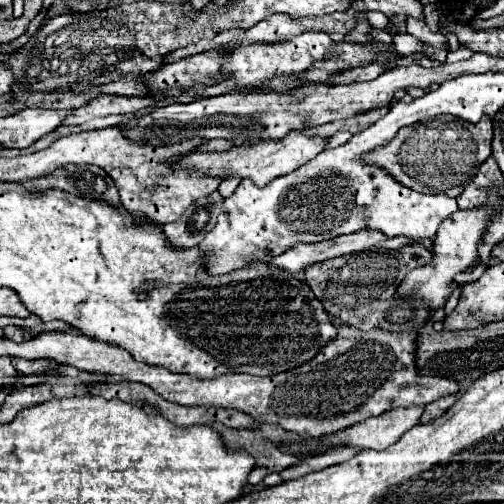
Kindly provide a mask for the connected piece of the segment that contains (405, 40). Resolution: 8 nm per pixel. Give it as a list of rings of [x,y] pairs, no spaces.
[[[394,33],[392,34],[392,38],[395,44],[395,50],[401,56],[411,55],[415,52],[415,50],[423,50],[423,54],[425,54],[425,49],[424,46],[422,46],[422,42],[408,33]]]

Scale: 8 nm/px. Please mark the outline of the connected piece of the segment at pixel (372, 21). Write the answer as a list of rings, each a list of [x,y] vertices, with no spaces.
[[[366,12],[366,20],[372,28],[380,28],[380,30],[386,30],[386,24],[388,24],[388,16],[384,16],[382,12]]]

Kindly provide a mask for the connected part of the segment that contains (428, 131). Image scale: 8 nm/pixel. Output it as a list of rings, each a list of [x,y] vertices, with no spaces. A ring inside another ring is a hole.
[[[438,116],[434,120],[416,122],[412,126],[400,128],[396,138],[386,146],[378,146],[362,156],[366,164],[378,164],[396,182],[418,192],[460,196],[464,188],[474,180],[476,168],[490,156],[492,144],[492,120],[482,118],[478,124],[470,124],[452,116]],[[454,128],[458,128],[454,134]]]

